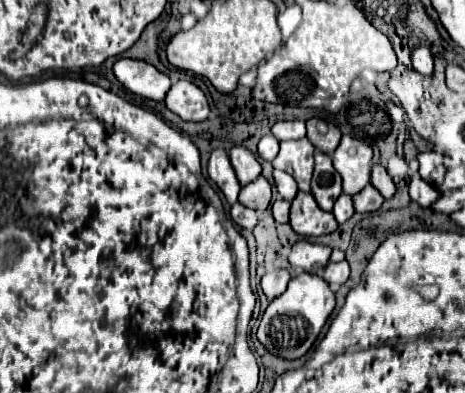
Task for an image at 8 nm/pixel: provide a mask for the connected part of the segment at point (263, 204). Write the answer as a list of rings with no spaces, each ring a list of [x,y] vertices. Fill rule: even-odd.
[[[260,175],[254,183],[248,183],[246,187],[242,187],[238,201],[250,209],[264,211],[270,205],[270,197],[272,197],[270,183]]]

